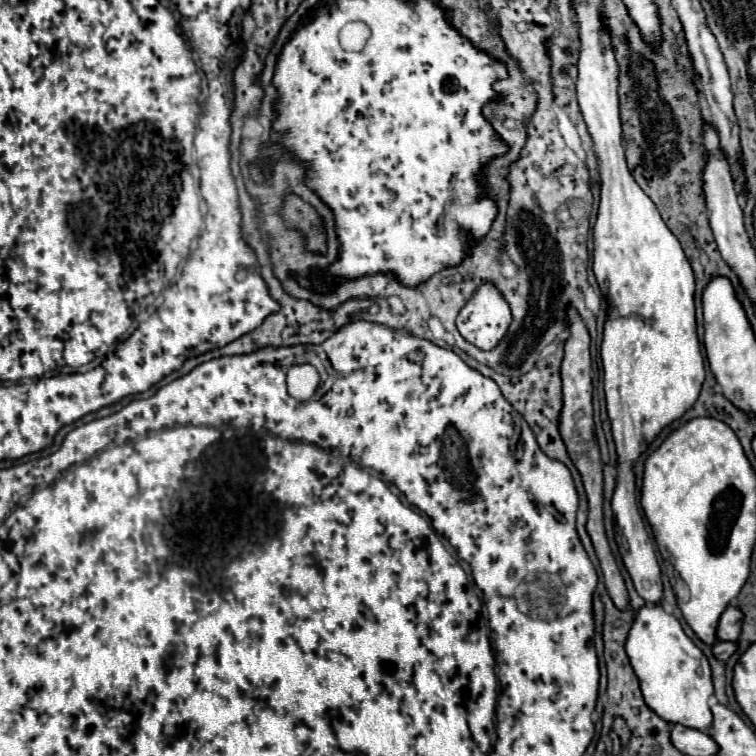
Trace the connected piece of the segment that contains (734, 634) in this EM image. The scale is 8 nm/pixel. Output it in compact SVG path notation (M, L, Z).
M729 606L719 620L717 638L719 640L737 640L741 634L741 622L743 622L743 612L735 606Z

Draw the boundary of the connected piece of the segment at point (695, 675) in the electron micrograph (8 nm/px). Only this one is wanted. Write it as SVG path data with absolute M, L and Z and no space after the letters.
M645 604L633 622L625 644L631 666L641 682L641 692L651 710L671 724L683 724L695 730L711 728L709 698L713 696L711 666L705 654L683 632L679 620L659 604Z

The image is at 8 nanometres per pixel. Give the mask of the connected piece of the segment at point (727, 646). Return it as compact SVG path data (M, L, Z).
M717 642L713 646L713 654L717 660L729 660L737 650L737 644L735 642Z

